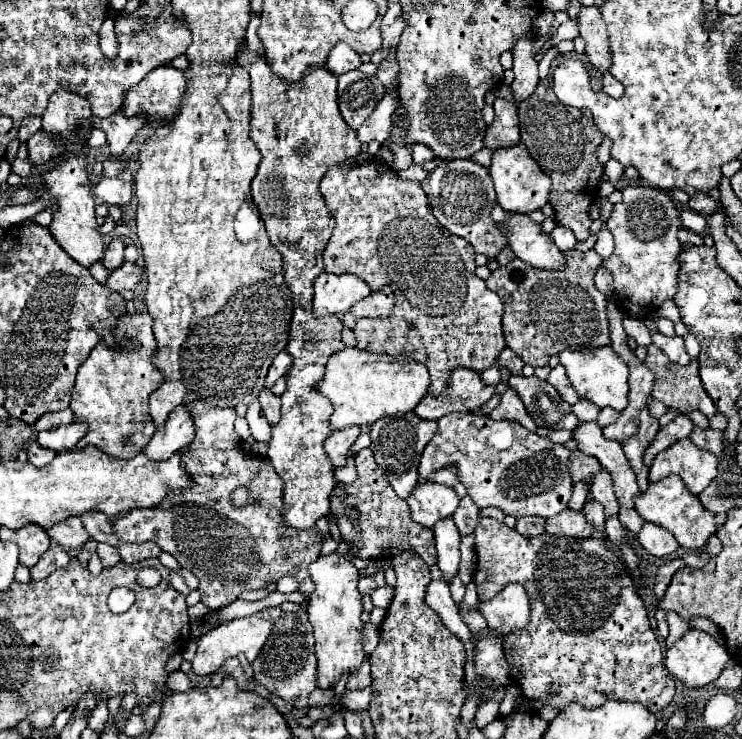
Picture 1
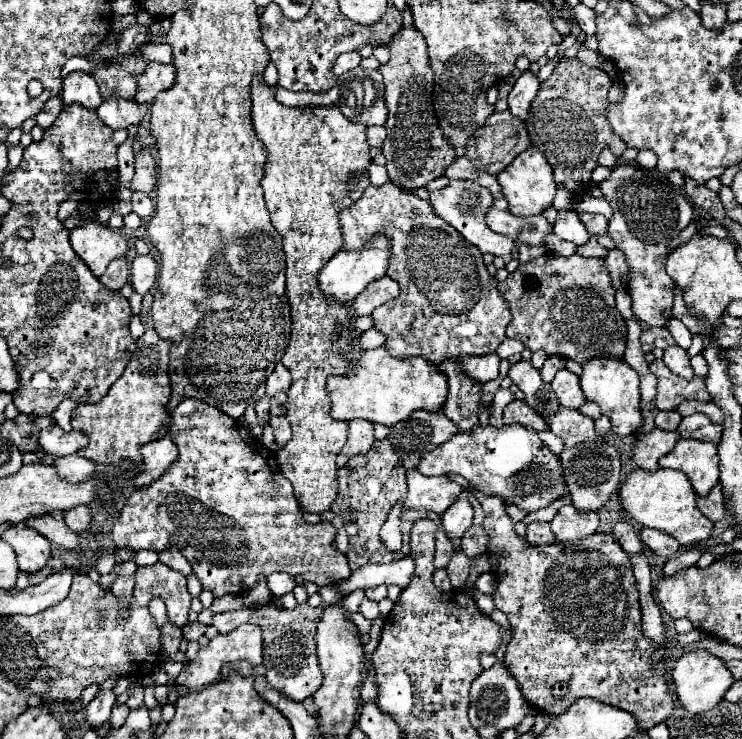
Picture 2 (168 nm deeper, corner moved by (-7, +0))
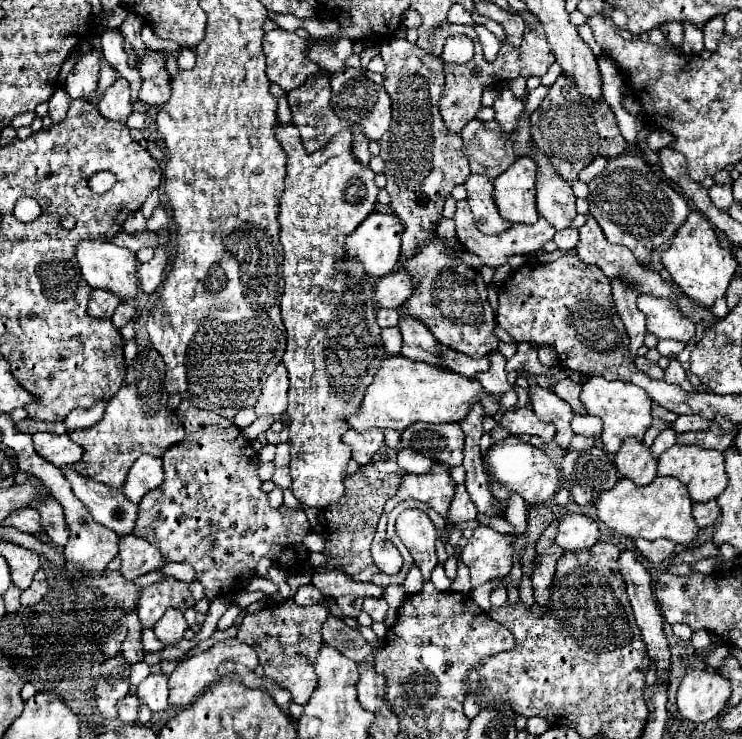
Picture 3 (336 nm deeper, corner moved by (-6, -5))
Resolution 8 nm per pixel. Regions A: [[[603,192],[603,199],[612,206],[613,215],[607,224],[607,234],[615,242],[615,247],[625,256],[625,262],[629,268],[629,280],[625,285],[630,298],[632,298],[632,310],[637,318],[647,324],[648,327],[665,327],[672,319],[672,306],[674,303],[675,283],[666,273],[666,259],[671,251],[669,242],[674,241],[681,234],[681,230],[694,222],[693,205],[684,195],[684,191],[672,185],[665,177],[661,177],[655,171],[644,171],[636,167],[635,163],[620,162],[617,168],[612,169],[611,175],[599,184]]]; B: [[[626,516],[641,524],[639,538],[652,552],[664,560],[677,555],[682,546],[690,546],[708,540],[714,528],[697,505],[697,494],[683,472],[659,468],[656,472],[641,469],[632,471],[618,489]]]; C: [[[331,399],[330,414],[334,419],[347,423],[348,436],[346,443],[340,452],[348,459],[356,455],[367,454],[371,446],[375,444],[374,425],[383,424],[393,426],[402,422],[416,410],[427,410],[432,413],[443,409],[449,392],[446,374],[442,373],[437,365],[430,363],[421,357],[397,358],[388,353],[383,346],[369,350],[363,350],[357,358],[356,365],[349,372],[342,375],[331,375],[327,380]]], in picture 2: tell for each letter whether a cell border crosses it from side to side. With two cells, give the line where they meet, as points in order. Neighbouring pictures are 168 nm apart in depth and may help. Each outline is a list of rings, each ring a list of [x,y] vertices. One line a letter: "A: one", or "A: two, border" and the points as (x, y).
A: one
B: two, border (643, 527), (652, 527), (669, 533), (681, 545)
C: two, border (347, 423), (351, 419), (360, 418), (367, 419), (374, 424)

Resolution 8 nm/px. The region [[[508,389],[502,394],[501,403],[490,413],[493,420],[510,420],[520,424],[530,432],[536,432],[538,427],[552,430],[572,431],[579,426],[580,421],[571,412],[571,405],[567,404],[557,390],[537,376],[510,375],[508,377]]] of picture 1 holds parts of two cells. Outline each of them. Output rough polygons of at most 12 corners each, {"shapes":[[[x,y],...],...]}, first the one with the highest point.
{"shapes":[[[508,378],[537,427],[572,431],[580,421],[552,384]],[[512,389],[490,413],[493,420],[510,420],[530,432],[538,427],[521,397]]]}

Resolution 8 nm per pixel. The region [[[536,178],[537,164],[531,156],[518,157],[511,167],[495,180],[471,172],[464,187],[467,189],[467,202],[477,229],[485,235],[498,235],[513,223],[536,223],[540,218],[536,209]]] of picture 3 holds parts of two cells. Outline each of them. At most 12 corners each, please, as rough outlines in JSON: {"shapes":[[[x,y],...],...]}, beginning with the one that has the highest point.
{"shapes":[[[518,157],[492,180],[505,221],[533,224],[537,164]],[[472,173],[464,183],[475,225],[485,235],[510,226],[493,200],[492,180]]]}

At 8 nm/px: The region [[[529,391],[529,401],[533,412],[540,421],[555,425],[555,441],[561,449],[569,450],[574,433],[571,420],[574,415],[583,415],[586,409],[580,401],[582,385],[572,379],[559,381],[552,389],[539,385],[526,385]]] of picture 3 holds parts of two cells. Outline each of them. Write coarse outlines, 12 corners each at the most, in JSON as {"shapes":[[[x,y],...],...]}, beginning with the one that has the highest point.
{"shapes":[[[559,381],[552,388],[574,415],[586,412],[580,401],[581,383]],[[526,385],[533,412],[569,450],[573,410],[552,389]]]}

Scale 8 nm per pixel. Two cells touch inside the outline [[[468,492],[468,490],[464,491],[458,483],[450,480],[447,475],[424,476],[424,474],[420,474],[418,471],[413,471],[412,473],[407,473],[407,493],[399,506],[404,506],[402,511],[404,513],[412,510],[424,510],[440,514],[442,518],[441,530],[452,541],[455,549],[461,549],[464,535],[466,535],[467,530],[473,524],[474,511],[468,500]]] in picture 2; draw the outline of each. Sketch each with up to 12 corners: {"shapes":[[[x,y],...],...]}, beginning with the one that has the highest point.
{"shapes":[[[407,473],[404,513],[442,515],[462,487],[447,475]],[[462,491],[441,515],[441,530],[461,549],[474,511]]]}

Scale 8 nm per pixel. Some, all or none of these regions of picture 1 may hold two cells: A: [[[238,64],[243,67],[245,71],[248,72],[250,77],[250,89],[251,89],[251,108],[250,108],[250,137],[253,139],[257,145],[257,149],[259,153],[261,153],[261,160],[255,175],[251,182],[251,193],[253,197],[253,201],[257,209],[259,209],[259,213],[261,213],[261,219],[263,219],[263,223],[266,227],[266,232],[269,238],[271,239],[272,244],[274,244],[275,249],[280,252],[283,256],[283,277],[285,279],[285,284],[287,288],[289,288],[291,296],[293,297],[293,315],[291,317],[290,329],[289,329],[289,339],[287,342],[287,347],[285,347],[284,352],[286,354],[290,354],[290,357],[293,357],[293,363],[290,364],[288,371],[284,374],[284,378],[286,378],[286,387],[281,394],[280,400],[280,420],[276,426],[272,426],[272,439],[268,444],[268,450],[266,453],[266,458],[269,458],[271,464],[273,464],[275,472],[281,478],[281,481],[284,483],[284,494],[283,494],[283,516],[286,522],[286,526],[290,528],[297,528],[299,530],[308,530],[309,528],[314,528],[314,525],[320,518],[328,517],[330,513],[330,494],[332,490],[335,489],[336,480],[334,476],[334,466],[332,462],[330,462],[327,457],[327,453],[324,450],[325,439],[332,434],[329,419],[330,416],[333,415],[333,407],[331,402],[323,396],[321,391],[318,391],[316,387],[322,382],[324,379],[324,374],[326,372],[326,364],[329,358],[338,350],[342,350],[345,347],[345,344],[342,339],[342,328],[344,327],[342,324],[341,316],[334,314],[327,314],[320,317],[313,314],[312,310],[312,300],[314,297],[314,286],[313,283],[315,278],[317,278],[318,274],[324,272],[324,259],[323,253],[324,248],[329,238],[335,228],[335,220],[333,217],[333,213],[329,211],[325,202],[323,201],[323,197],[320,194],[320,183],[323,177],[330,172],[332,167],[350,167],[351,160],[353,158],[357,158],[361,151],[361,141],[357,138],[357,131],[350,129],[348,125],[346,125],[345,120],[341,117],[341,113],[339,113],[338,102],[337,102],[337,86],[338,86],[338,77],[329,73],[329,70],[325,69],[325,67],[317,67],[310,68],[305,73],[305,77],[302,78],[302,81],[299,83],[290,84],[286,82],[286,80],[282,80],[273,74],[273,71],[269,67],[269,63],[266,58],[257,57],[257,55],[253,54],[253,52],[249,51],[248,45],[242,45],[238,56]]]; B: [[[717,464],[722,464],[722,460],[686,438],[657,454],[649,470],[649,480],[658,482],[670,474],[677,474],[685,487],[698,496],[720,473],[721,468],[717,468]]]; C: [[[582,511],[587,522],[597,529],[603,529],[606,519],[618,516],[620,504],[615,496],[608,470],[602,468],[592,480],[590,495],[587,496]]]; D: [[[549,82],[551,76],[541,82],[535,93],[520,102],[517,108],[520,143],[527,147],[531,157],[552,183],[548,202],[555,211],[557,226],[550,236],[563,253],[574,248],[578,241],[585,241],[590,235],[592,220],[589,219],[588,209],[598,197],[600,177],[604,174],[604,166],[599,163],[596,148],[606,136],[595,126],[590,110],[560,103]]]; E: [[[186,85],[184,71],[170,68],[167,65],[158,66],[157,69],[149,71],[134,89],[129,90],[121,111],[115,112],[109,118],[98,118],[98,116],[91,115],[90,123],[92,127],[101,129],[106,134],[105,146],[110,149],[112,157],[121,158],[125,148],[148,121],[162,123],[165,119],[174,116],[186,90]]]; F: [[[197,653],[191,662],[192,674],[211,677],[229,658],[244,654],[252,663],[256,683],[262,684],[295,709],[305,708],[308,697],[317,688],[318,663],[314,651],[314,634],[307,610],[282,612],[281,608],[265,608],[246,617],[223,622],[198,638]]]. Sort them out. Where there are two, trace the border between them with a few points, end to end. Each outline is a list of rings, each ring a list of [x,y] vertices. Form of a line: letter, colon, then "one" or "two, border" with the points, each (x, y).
A: one
B: one
C: two, border (589, 495), (603, 506), (605, 519)
D: two, border (557, 225), (565, 225), (578, 240)
E: two, border (121, 110), (129, 116), (139, 114), (147, 121)
F: two, border (282, 612), (272, 623), (270, 632), (260, 652), (252, 662)

